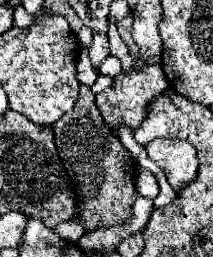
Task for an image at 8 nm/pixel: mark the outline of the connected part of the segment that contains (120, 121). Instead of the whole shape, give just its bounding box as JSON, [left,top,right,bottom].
[97,22,169,132]

